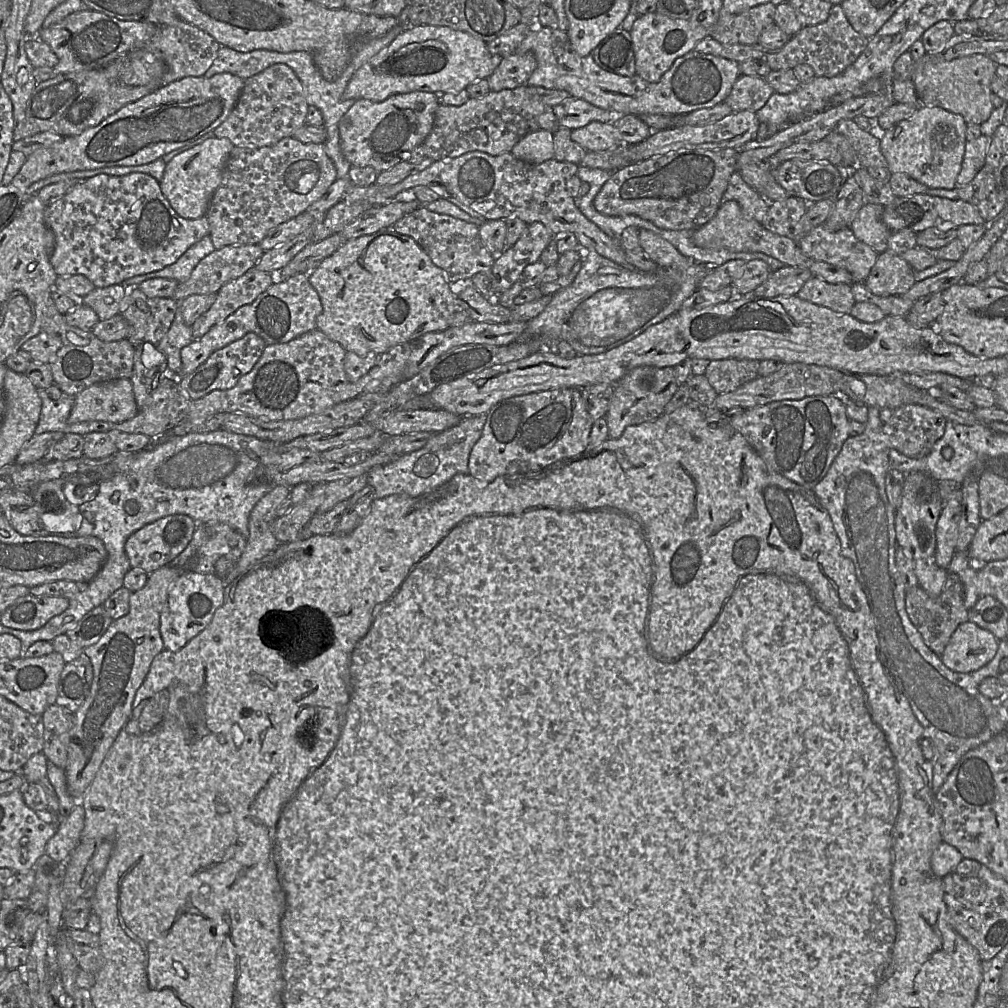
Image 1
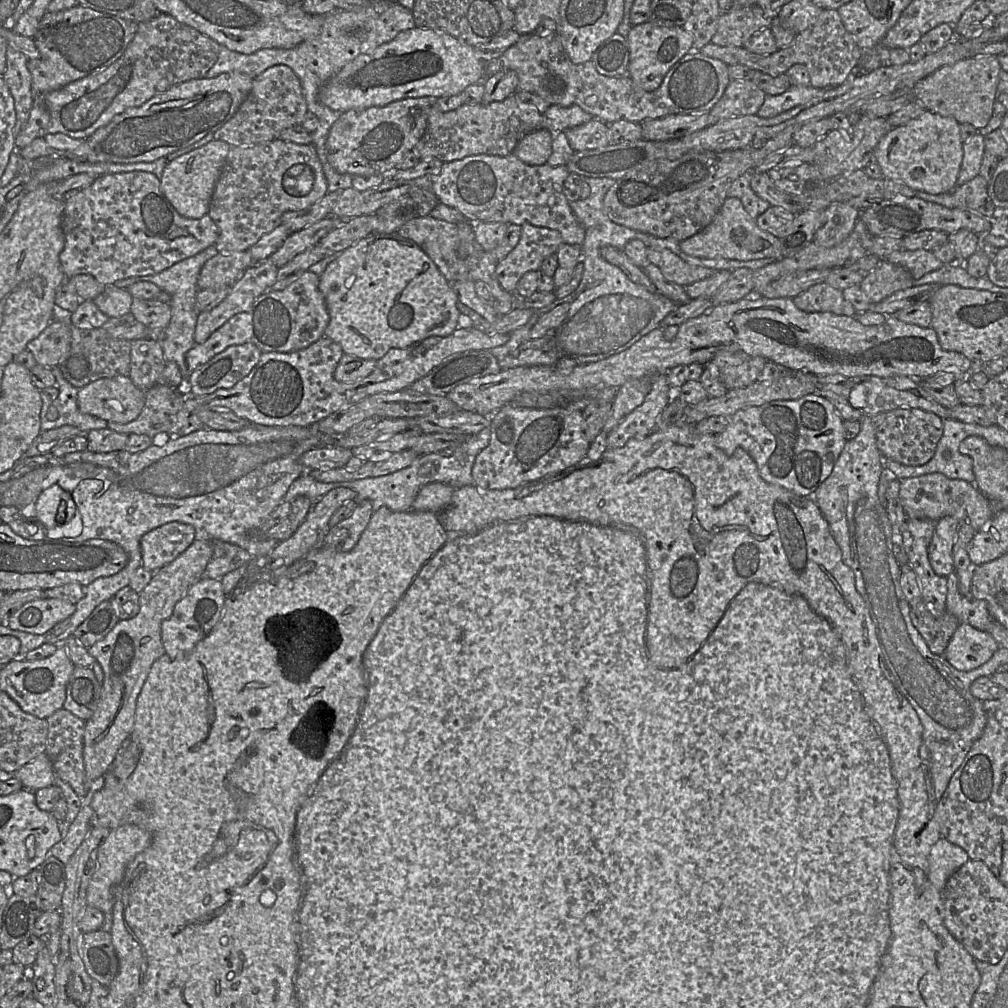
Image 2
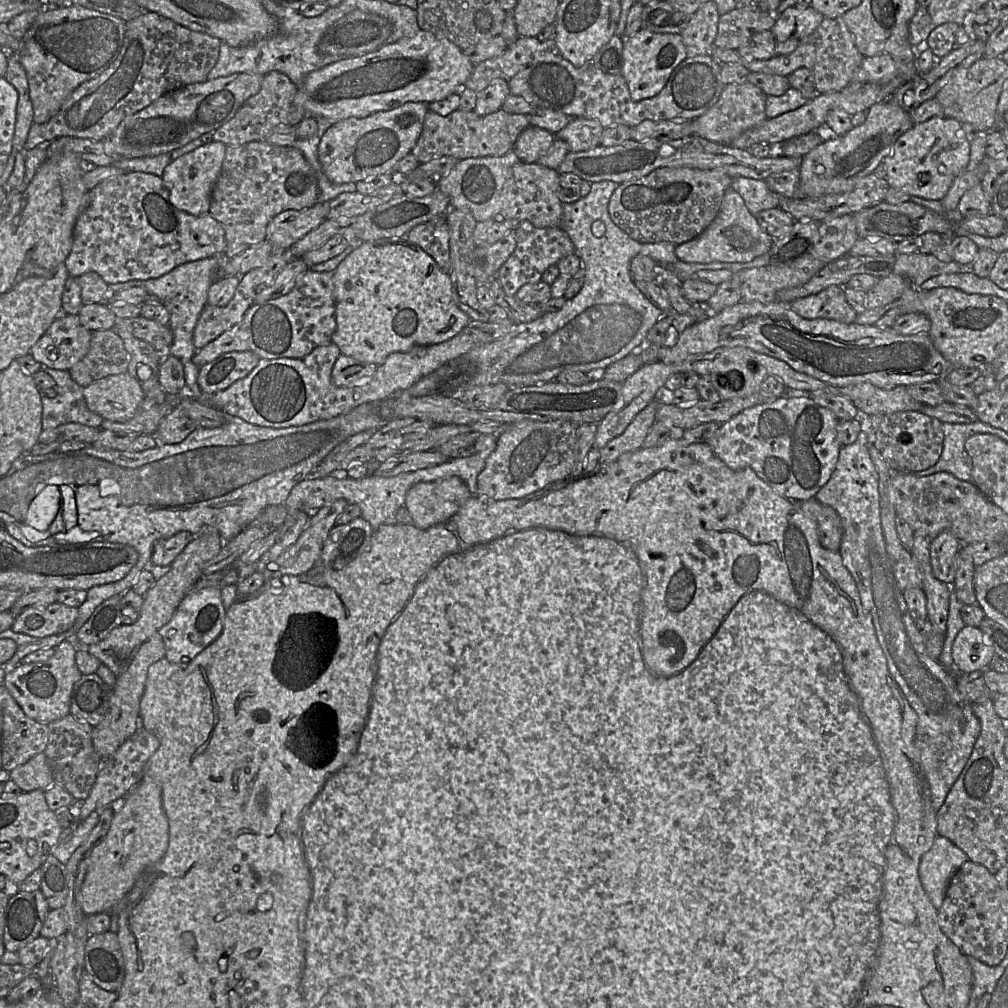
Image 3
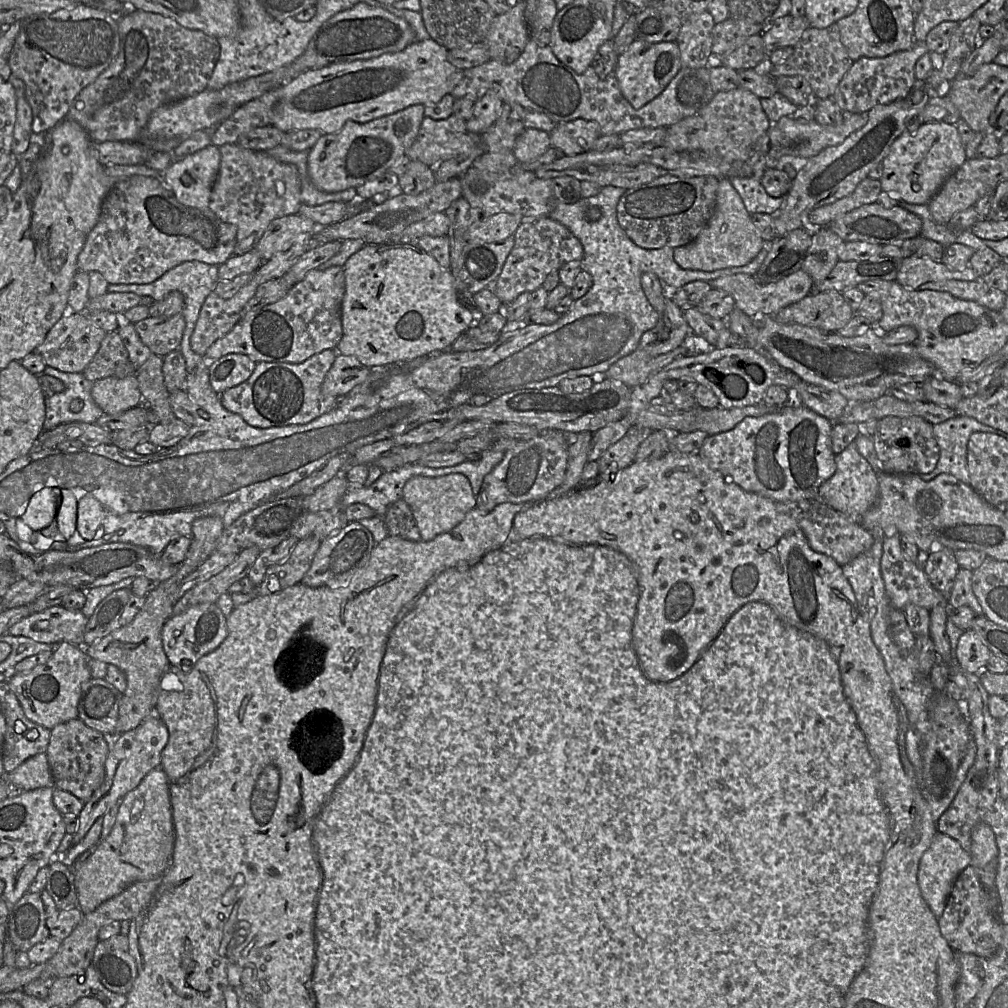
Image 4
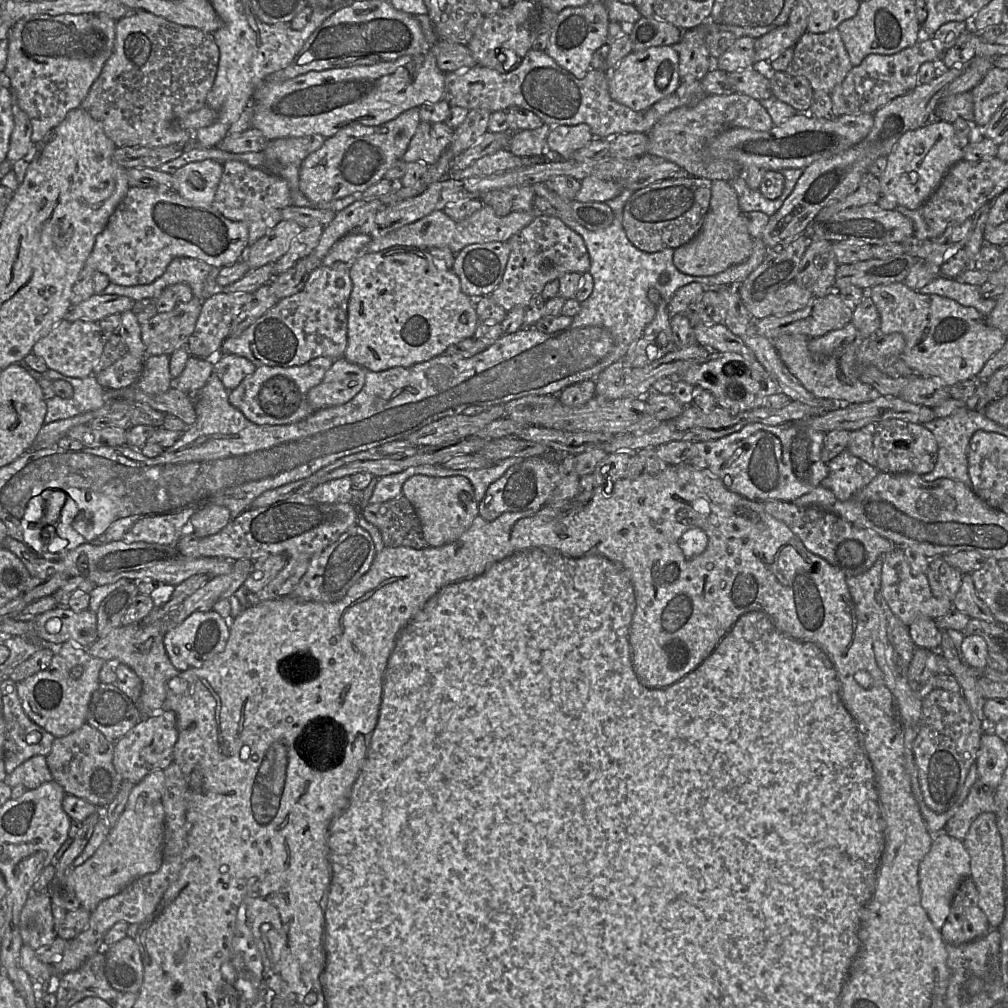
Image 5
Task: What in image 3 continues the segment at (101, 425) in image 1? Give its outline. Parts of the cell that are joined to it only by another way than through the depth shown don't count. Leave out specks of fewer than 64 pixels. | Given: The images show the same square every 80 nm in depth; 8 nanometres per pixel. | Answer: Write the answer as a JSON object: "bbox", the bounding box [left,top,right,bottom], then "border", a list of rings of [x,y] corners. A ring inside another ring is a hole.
{"bbox":[40,367,103,429],"border":[[[42,367],[56,382],[56,396],[48,398],[40,394],[42,401],[42,429],[52,429],[61,424],[80,423],[89,427],[101,428],[103,418],[87,408],[83,397],[84,387],[77,384],[71,377],[68,370],[57,370],[49,367]]]}

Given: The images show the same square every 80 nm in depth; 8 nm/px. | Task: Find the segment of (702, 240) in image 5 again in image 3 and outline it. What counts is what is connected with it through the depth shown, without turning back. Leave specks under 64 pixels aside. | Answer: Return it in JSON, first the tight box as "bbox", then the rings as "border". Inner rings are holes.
{"bbox":[675,187,773,263],"border":[[[730,187],[723,196],[717,216],[708,228],[698,237],[677,245],[675,255],[679,260],[688,263],[747,263],[769,253],[773,241],[760,227],[756,217],[749,212],[743,198]]]}

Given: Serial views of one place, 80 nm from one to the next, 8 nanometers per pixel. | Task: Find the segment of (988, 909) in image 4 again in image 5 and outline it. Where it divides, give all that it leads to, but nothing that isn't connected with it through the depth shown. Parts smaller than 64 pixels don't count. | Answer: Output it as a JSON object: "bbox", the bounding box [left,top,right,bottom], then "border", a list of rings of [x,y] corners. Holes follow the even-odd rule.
{"bbox":[940,877,990,945],"border":[[[972,877],[960,884],[951,904],[949,916],[940,932],[947,944],[961,945],[985,935],[990,927],[979,907],[979,894]]]}

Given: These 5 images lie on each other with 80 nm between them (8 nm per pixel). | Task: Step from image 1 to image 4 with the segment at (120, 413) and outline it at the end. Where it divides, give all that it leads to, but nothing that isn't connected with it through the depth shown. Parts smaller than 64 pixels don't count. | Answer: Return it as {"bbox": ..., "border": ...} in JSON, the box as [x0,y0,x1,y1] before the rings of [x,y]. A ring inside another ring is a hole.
{"bbox":[91,375,143,415],"border":[[[128,375],[124,378],[110,376],[97,380],[93,383],[91,395],[103,413],[108,415],[120,414],[143,403],[136,375]]]}

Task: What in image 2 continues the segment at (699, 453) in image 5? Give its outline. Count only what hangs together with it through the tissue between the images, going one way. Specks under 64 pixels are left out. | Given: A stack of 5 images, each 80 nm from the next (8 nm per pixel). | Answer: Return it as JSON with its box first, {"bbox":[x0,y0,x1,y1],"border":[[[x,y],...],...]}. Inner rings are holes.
{"bbox":[716,393,846,496],"border":[[[814,393],[797,400],[775,400],[737,411],[729,417],[725,429],[716,435],[716,445],[729,456],[738,448],[745,450],[755,461],[759,474],[765,481],[797,495],[810,496],[831,474],[844,448],[846,441],[843,423],[843,419],[830,400],[820,393]]]}

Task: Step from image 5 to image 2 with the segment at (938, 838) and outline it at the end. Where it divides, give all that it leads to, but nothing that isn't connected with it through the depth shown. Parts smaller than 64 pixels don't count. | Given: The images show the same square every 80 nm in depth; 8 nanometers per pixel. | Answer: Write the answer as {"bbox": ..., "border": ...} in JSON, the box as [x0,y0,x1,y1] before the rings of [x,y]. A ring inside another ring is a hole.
{"bbox":[929,837,969,894],"border":[[[941,837],[932,846],[929,854],[929,881],[943,894],[948,879],[969,859],[963,848]]]}

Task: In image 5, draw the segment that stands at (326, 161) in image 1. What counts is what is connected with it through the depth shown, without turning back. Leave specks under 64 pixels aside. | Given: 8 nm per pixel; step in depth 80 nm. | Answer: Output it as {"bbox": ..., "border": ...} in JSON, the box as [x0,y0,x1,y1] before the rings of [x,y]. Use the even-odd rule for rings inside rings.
{"bbox":[212,160,292,247],"border":[[[230,160],[222,164],[223,173],[219,181],[212,206],[231,221],[244,222],[248,227],[248,247],[264,237],[279,221],[281,212],[292,205],[289,185],[283,178],[263,168],[253,168],[246,163]]]}

